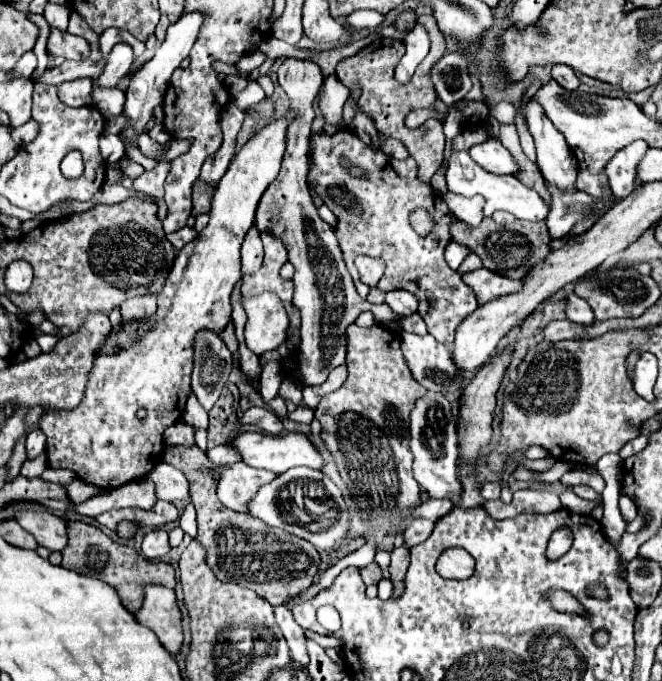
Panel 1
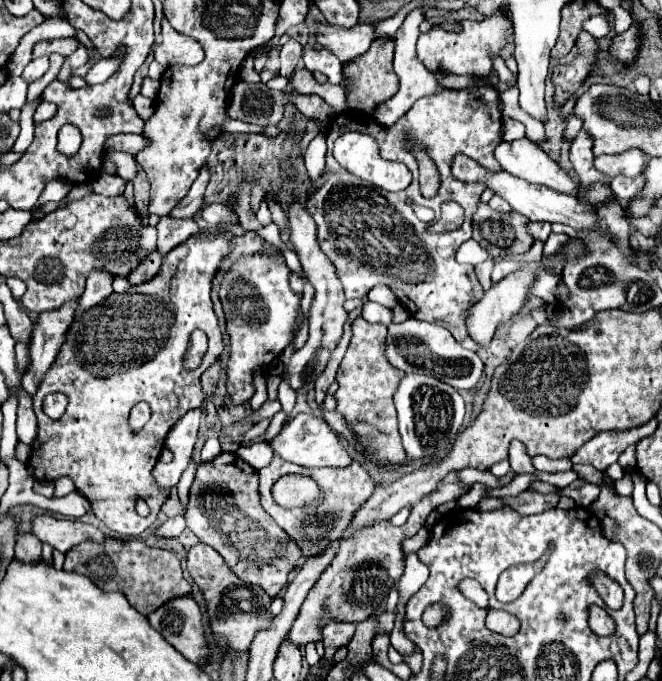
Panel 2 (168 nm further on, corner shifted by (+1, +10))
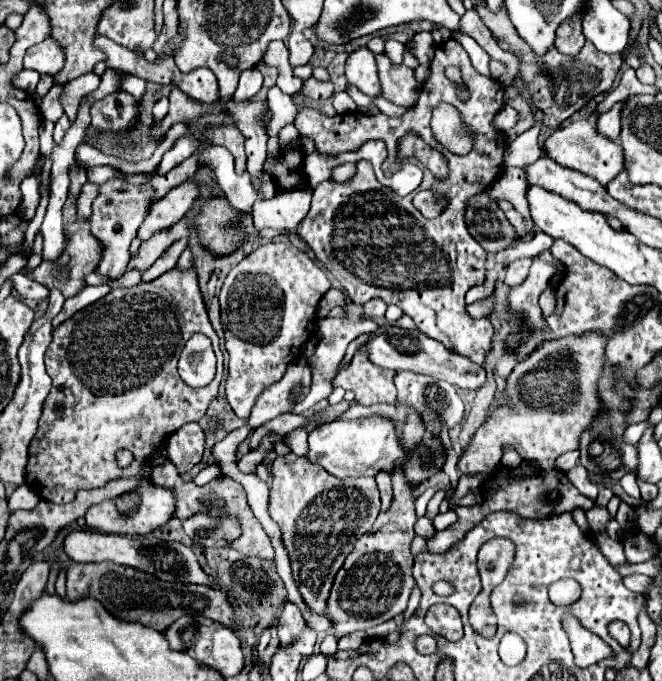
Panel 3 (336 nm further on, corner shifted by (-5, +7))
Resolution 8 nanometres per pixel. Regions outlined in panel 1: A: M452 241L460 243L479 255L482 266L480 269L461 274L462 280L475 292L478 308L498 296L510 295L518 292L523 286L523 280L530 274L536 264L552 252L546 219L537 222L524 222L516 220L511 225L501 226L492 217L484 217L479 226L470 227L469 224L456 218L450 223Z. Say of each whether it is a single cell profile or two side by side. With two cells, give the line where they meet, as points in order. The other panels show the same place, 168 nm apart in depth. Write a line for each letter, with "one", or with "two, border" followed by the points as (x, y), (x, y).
A: two, border (481, 266), (507, 278), (520, 279), (522, 281)

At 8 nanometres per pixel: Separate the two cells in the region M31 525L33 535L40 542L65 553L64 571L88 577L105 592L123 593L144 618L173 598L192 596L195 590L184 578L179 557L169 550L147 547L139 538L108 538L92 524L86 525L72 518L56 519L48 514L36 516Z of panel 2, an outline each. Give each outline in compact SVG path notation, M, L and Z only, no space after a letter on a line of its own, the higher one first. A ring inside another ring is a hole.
M41 514L33 519L31 525L33 535L40 539L40 542L48 543L60 553L69 553L83 541L101 544L108 538L92 524L86 525L72 518L56 519L48 514Z
M106 538L101 544L83 541L65 553L63 570L88 577L105 592L123 593L144 618L173 598L192 596L195 590L184 578L179 557L169 550L147 547L139 538Z

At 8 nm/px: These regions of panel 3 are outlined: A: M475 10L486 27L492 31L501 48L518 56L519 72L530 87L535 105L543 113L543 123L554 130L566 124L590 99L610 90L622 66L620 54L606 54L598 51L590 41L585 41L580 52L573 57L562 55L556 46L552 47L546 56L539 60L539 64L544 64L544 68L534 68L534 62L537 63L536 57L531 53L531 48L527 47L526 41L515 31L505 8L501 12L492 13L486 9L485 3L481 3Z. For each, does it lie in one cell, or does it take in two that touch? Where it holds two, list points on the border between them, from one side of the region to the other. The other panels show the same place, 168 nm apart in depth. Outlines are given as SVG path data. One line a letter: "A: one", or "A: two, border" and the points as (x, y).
A: one

